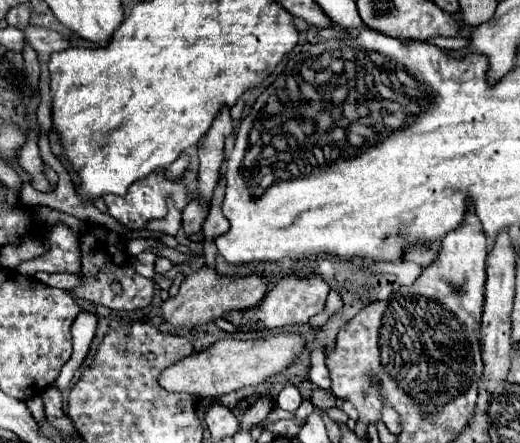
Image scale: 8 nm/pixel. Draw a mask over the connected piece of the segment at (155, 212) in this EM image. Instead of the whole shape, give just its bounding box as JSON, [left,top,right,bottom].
[104,169,192,229]

